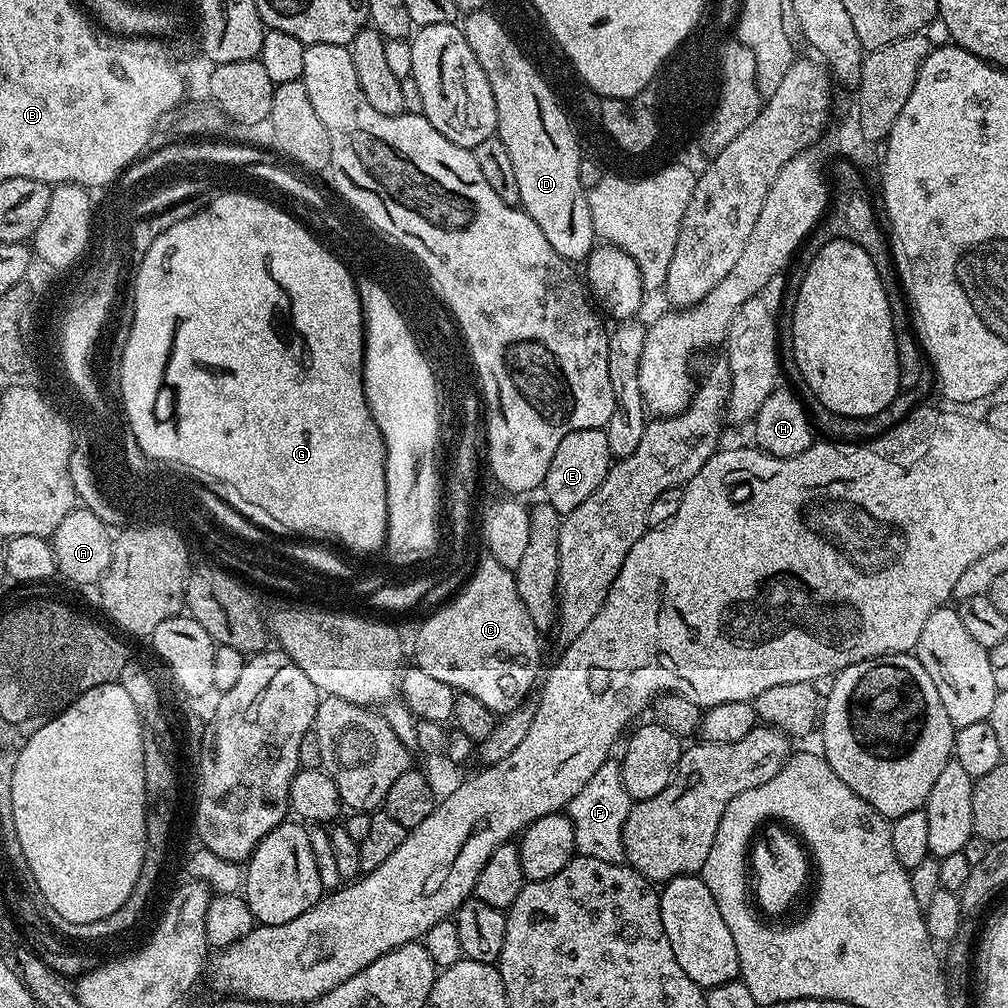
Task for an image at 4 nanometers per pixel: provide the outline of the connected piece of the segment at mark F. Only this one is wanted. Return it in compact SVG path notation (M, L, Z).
M610 758L598 768L597 773L582 786L582 790L568 803L566 814L575 830L577 853L584 857L601 859L602 862L620 864L624 859L624 826L633 800L622 780L621 766Z

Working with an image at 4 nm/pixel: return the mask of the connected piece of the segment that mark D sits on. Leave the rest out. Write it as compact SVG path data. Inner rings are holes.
M477 12L463 17L462 27L474 58L486 70L490 90L494 90L494 106L498 110L496 135L510 154L514 165L514 179L518 182L519 207L538 222L538 230L546 234L546 242L554 246L561 258L569 262L587 261L598 237L590 216L588 193L578 178L582 149L578 146L577 129L572 129L562 105L556 101L553 86L539 84L528 71L524 57L513 47L512 41L489 16Z

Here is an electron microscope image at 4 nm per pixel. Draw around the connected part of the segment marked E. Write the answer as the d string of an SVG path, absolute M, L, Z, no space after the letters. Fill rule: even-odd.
M603 428L590 430L574 430L574 434L566 434L562 442L558 442L558 450L554 450L554 458L550 458L550 470L546 470L546 478L542 485L543 499L555 512L567 514L573 512L598 486L602 486L614 463L610 450L610 442L606 442Z

